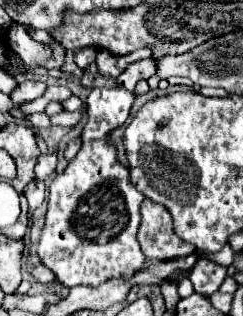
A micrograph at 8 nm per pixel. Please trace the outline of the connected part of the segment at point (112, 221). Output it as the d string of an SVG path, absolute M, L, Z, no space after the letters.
M91 88L87 98L87 124L83 130L83 146L79 154L69 162L63 174L59 174L49 186L49 206L45 228L39 240L39 258L45 266L49 266L57 280L67 286L99 286L111 278L127 278L131 280L135 272L145 268L145 254L139 248L135 238L139 228L139 206L143 202L143 194L129 182L129 170L117 160L115 148L107 142L107 132L122 126L129 117L135 94L119 88Z

